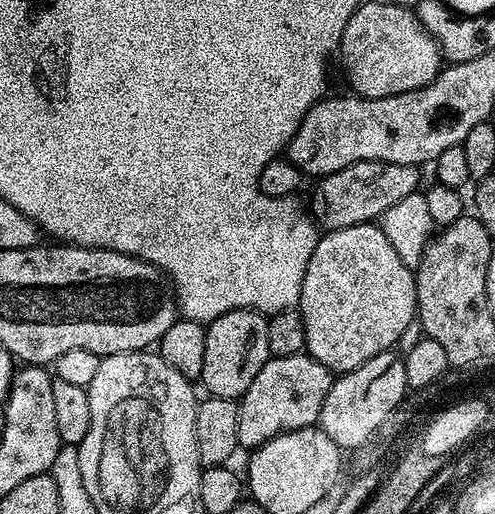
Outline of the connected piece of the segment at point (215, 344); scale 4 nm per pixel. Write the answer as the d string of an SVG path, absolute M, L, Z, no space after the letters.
M233 310L220 316L215 322L206 326L204 340L204 368L200 379L201 385L206 385L205 393L216 398L241 399L248 384L256 380L256 372L264 368L264 364L271 358L268 348L268 318L256 310Z

